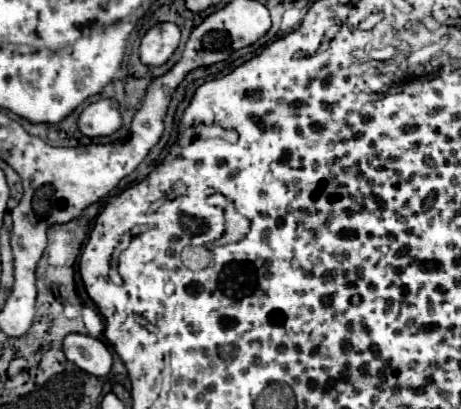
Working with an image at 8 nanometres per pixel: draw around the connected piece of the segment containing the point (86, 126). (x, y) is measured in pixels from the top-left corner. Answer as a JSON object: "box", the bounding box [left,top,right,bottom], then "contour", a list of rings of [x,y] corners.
{"box":[78,98,122,138],"contour":[[[102,98],[98,102],[88,104],[78,118],[80,132],[90,136],[90,138],[110,136],[120,126],[122,126],[120,104],[116,100],[108,100],[108,98]]]}

